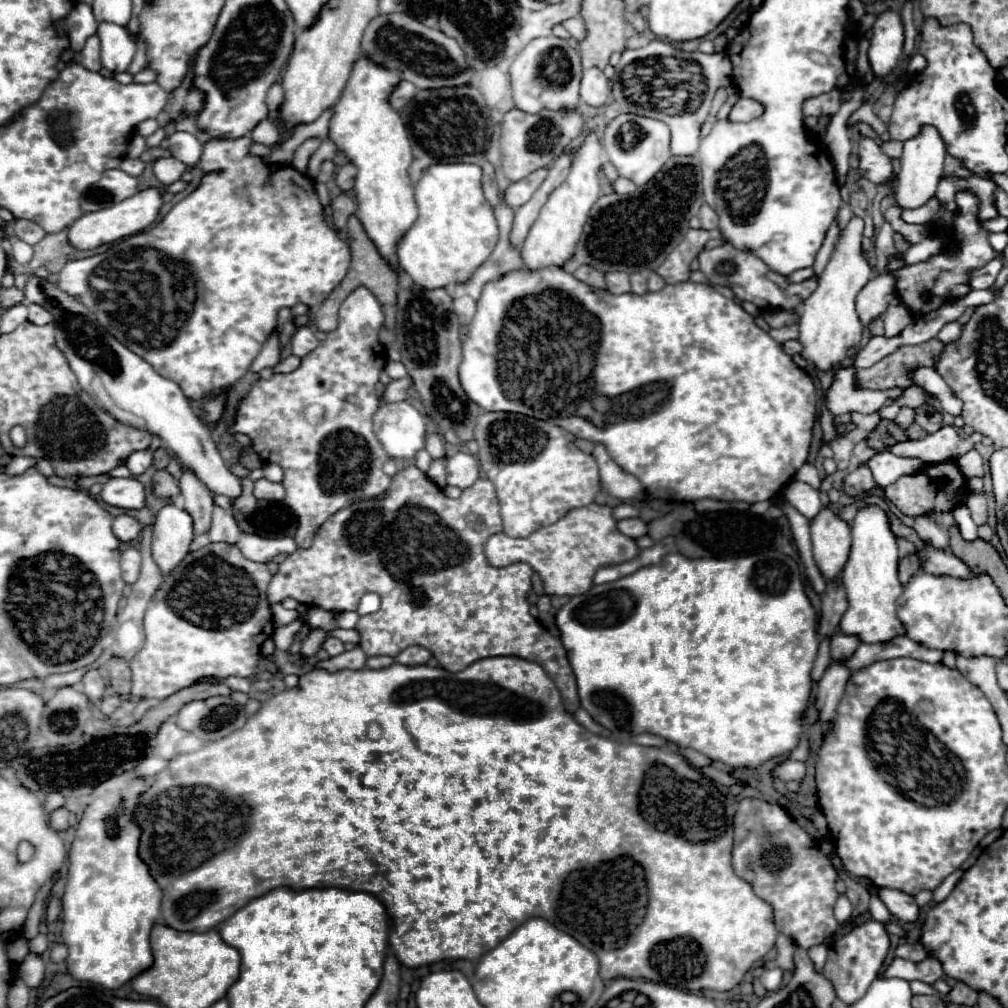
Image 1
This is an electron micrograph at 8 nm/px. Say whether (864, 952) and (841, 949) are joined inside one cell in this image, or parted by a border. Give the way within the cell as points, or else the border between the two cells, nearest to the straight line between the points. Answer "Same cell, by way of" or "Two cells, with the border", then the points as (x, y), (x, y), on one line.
Same cell, by way of (860, 945), (854, 949)

